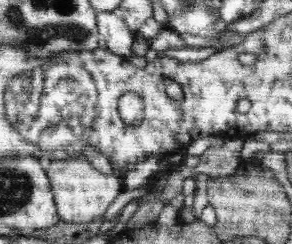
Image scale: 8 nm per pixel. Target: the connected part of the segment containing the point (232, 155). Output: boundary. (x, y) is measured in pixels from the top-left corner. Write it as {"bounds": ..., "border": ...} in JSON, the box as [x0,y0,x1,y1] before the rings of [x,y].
{"bounds":[192,137,241,177],"border":[[[226,137],[219,148],[208,147],[200,156],[198,165],[192,168],[193,177],[206,174],[209,177],[231,176],[241,164],[241,138]]]}

